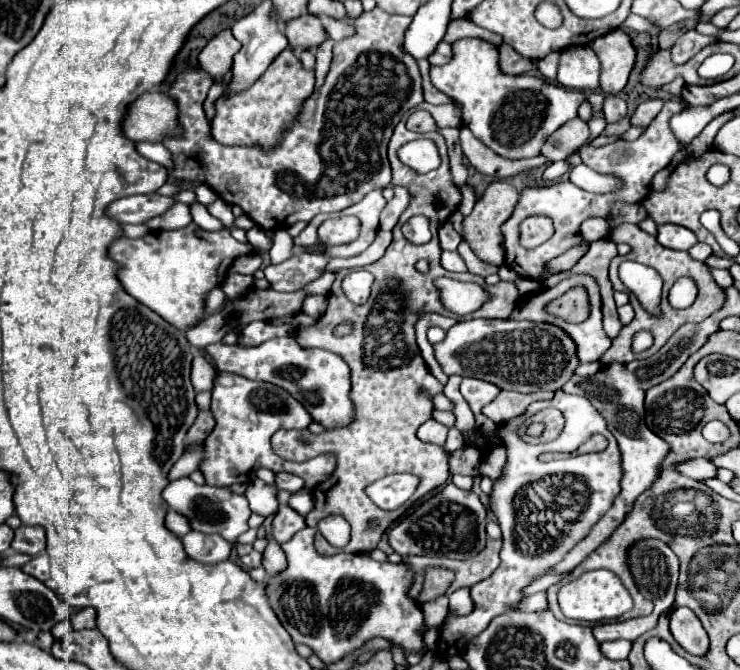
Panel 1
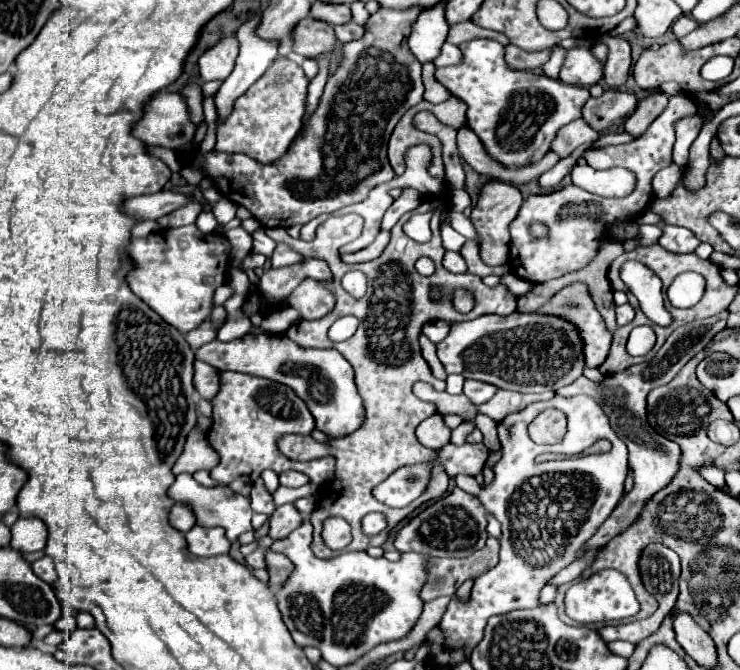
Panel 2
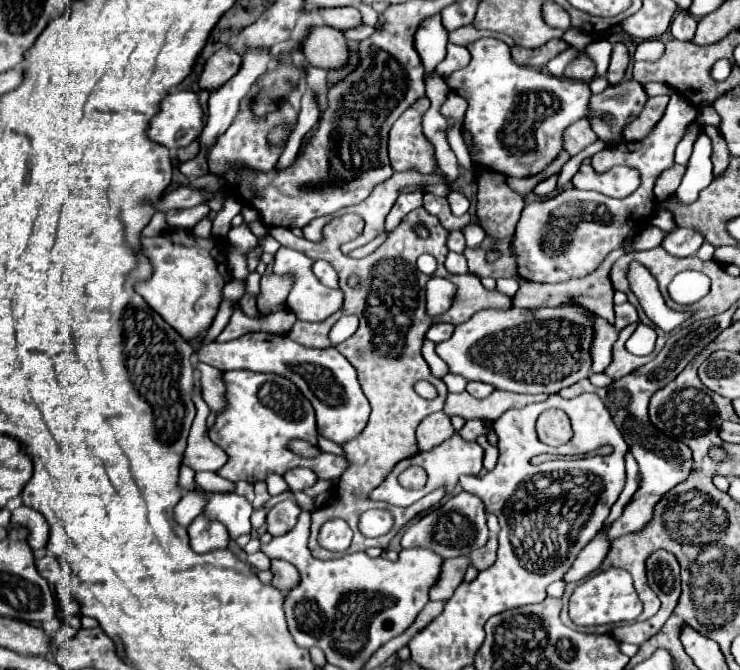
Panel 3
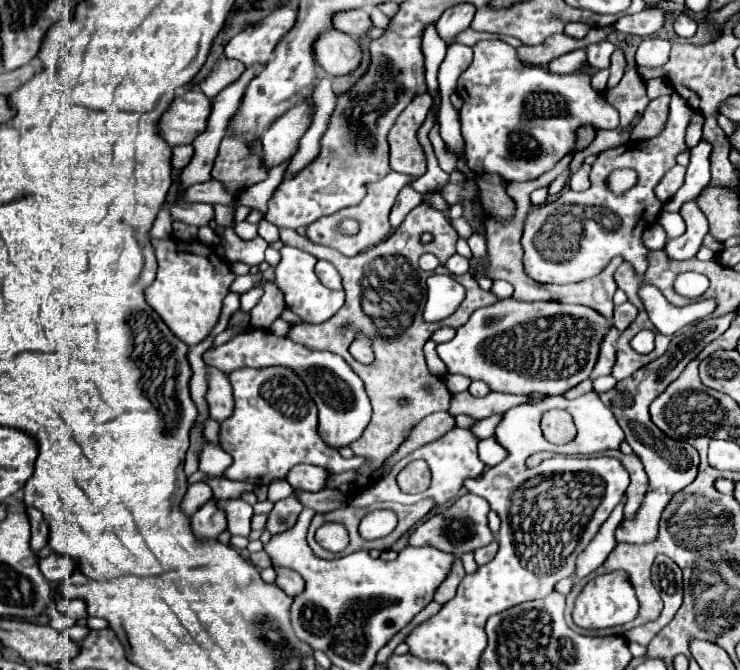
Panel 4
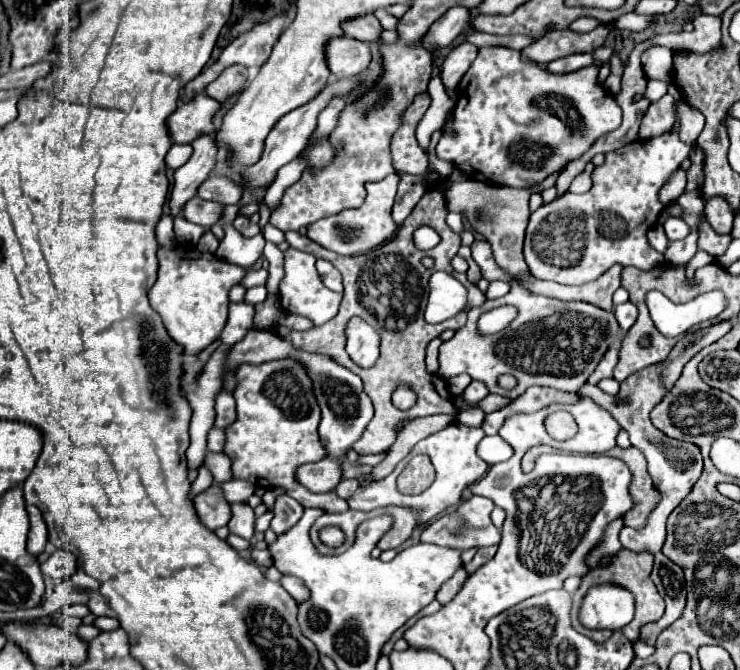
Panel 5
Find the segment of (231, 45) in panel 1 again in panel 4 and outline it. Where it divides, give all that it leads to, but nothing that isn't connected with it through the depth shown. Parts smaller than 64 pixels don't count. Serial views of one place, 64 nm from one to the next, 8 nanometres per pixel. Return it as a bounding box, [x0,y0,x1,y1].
[200,60,246,98]

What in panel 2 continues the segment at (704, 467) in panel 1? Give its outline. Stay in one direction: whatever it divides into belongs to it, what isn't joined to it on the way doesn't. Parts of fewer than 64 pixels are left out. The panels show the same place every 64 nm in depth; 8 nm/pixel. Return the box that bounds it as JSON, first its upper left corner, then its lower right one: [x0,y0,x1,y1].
[700,466,724,488]

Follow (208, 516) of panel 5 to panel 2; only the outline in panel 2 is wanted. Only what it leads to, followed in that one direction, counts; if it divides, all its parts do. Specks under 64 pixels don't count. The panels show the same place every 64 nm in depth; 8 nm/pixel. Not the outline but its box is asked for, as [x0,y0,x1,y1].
[188,526,230,556]

